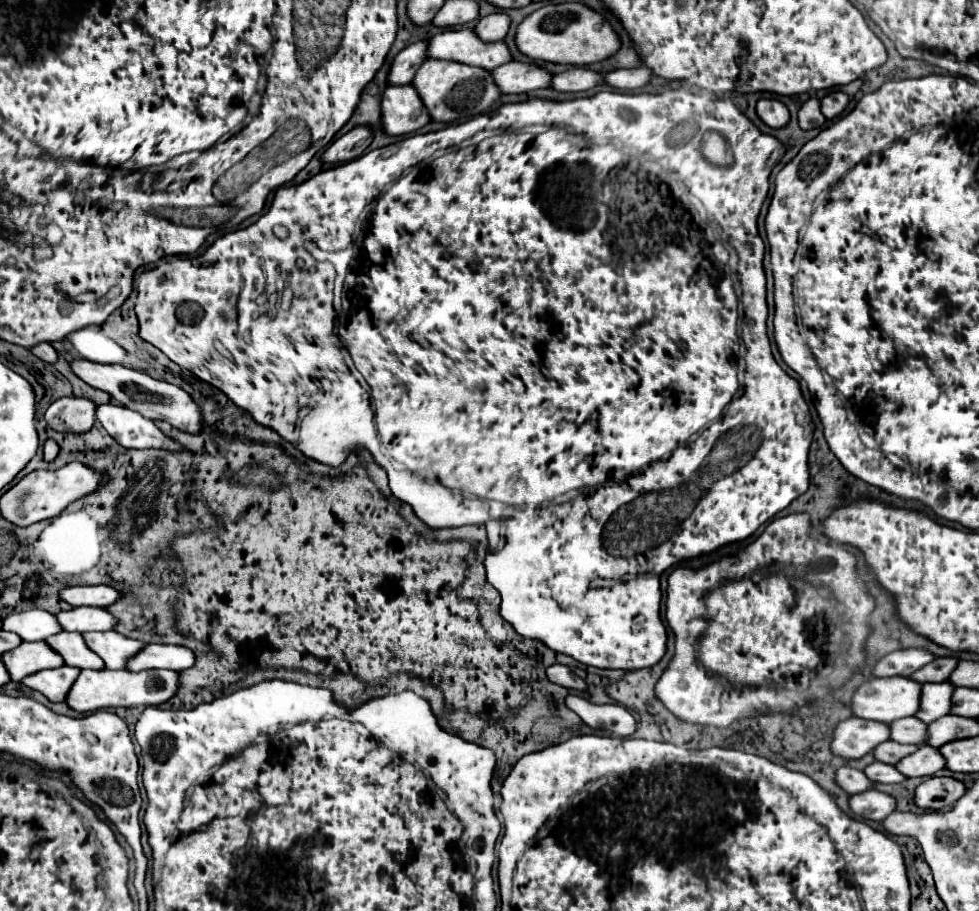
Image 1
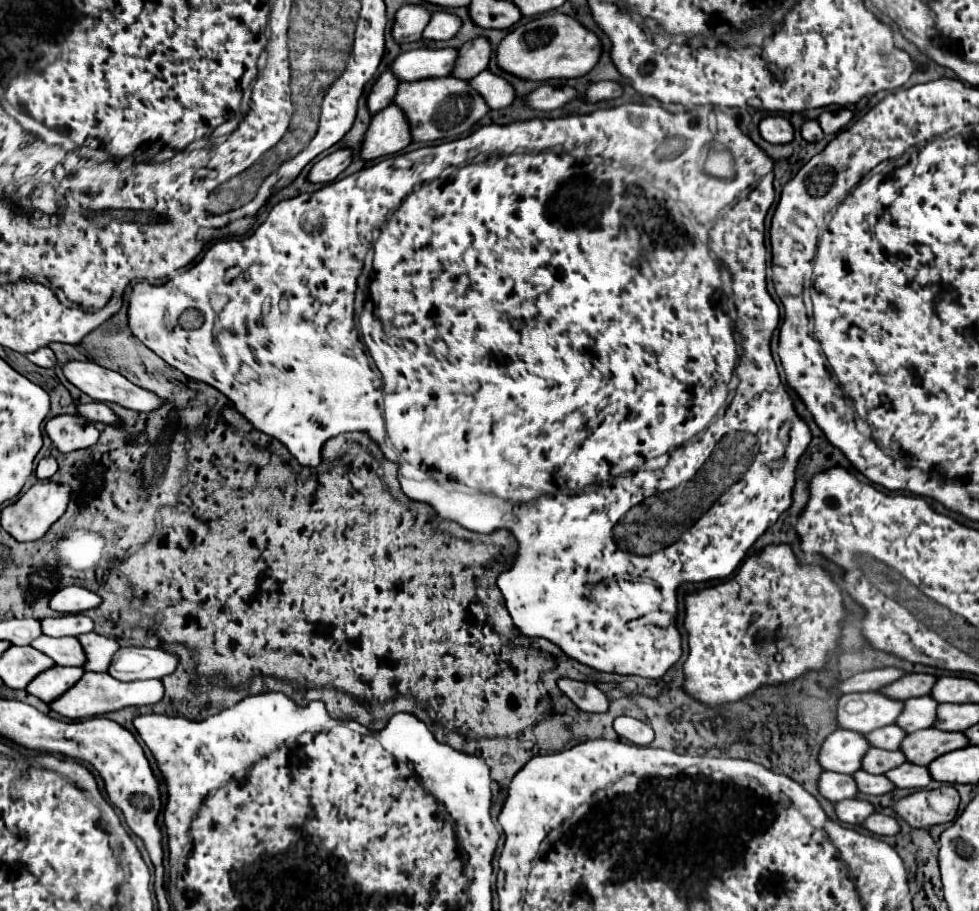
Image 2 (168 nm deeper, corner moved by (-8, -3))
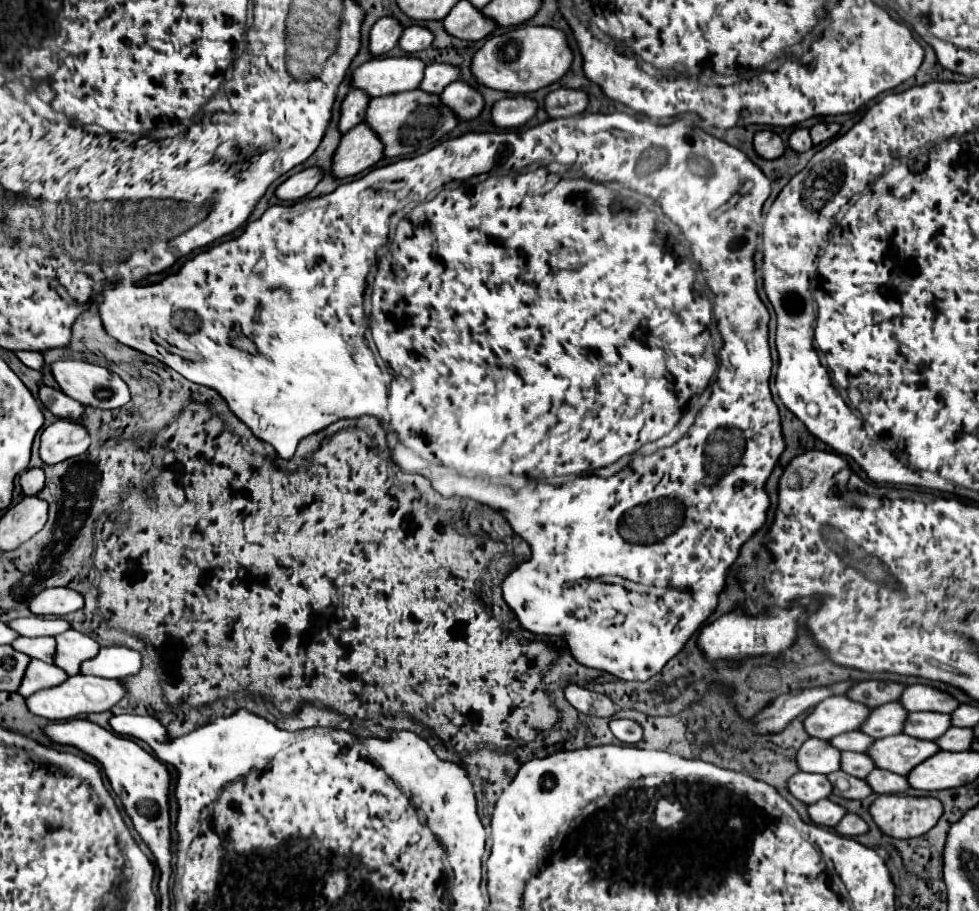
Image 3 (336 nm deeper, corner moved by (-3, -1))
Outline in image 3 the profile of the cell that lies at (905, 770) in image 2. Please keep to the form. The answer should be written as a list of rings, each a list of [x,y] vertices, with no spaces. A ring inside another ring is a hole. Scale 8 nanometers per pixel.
[[[878,768],[866,776],[866,784],[872,788],[874,794],[902,794],[910,788],[906,776],[898,776],[894,772],[886,772]]]

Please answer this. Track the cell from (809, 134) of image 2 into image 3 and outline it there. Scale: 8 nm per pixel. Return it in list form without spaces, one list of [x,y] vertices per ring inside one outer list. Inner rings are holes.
[[[796,128],[794,132],[792,132],[792,136],[788,138],[788,146],[794,150],[794,152],[806,152],[806,150],[810,150],[812,148],[812,140],[810,140],[810,134],[808,134],[808,130],[806,128]]]

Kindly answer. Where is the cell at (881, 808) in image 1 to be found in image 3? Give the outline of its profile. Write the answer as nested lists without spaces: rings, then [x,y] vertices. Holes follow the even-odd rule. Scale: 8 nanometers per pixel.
[[[818,800],[818,802],[808,806],[808,816],[818,826],[834,828],[844,814],[846,814],[846,810],[834,802],[830,802],[830,800]]]

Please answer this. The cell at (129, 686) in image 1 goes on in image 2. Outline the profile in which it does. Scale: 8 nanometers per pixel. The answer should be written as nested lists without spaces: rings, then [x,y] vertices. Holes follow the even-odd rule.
[[[85,672],[83,678],[69,688],[63,696],[59,696],[55,702],[51,702],[51,710],[71,718],[71,720],[81,720],[81,718],[93,718],[101,716],[113,710],[121,710],[127,706],[151,706],[161,702],[165,696],[165,688],[161,680],[139,680],[139,682],[121,682],[115,680],[107,672]]]

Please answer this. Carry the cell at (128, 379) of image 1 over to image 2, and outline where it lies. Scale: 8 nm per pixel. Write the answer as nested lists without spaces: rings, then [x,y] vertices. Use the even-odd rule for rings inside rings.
[[[67,362],[63,366],[63,372],[71,384],[75,384],[81,392],[85,392],[97,402],[115,402],[123,408],[137,410],[137,412],[153,412],[153,410],[163,408],[165,404],[165,400],[161,396],[155,396],[155,392],[147,392],[147,388],[139,388],[137,384],[129,382],[123,374],[107,370],[95,362]]]

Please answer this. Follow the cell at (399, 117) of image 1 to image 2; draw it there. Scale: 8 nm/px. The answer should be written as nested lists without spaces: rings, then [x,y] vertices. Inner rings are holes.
[[[389,104],[383,112],[377,112],[369,124],[369,130],[363,140],[361,156],[373,160],[379,156],[391,156],[411,144],[411,124],[403,116],[403,108]]]

